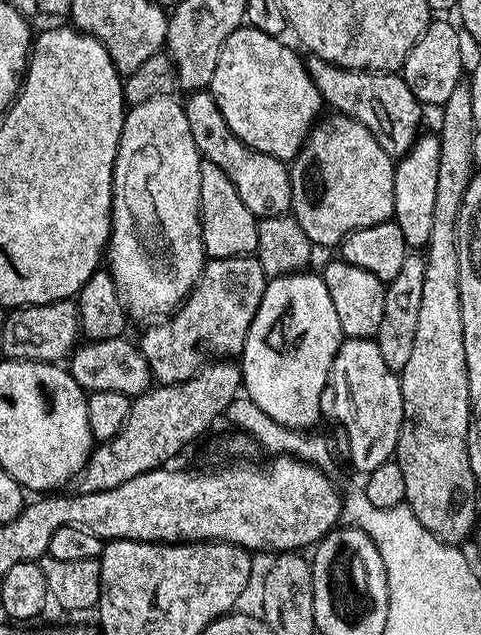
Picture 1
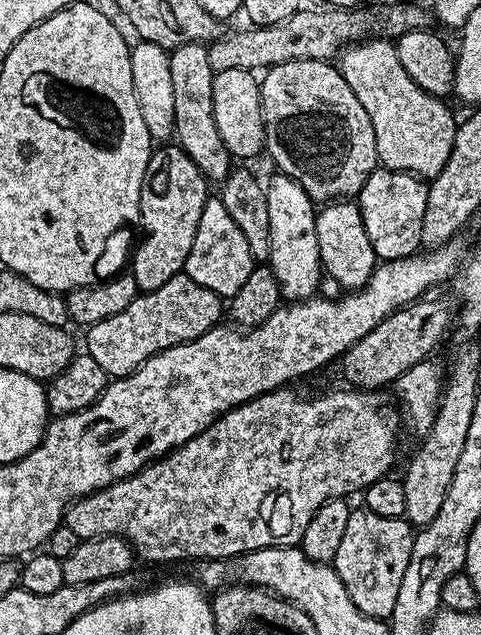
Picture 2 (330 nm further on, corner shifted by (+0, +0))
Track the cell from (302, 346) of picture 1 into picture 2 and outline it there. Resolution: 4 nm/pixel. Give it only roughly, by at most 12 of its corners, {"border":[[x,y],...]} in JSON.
{"border":[[288,176],[267,181],[270,254],[285,301],[317,295],[314,201]]}

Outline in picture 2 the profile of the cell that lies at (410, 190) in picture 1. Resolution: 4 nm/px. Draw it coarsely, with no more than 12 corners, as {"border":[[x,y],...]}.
{"border":[[366,39],[338,67],[370,114],[377,161],[421,178],[454,150],[457,117]]}

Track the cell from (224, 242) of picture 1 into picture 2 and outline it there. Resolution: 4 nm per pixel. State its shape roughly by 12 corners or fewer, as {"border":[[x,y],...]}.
{"border":[[218,198],[202,206],[183,275],[230,298],[254,261]]}

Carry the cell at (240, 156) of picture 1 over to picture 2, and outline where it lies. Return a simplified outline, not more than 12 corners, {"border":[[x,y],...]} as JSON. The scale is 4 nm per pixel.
{"border":[[204,44],[170,52],[175,143],[210,182],[234,167]]}

